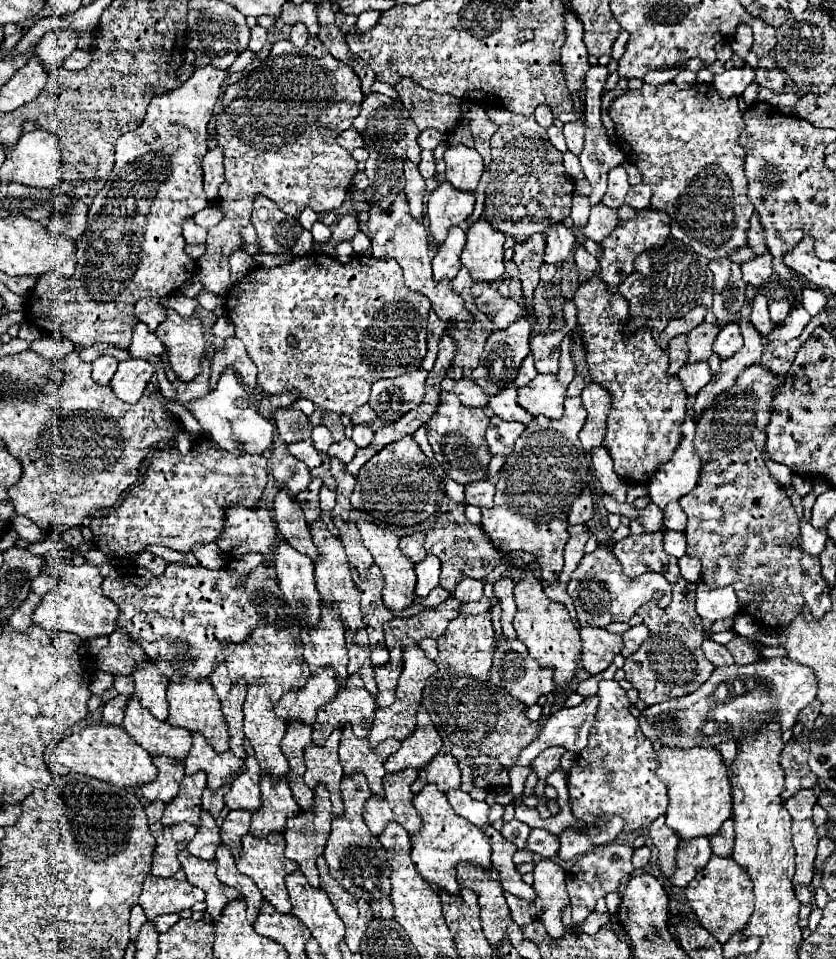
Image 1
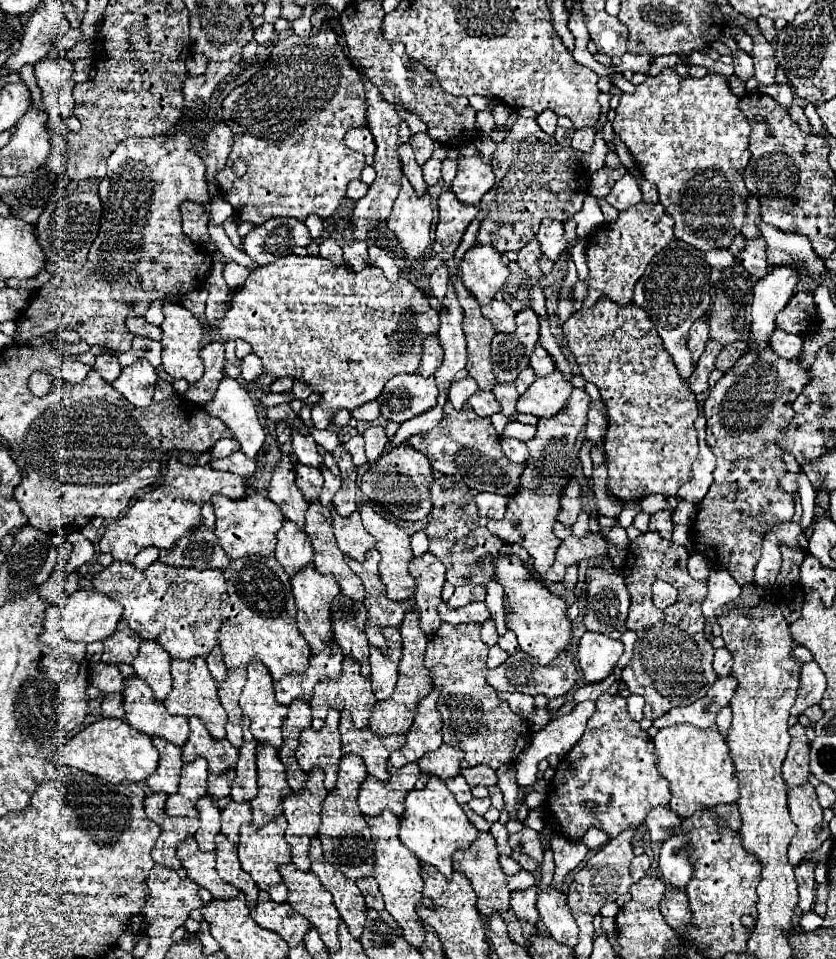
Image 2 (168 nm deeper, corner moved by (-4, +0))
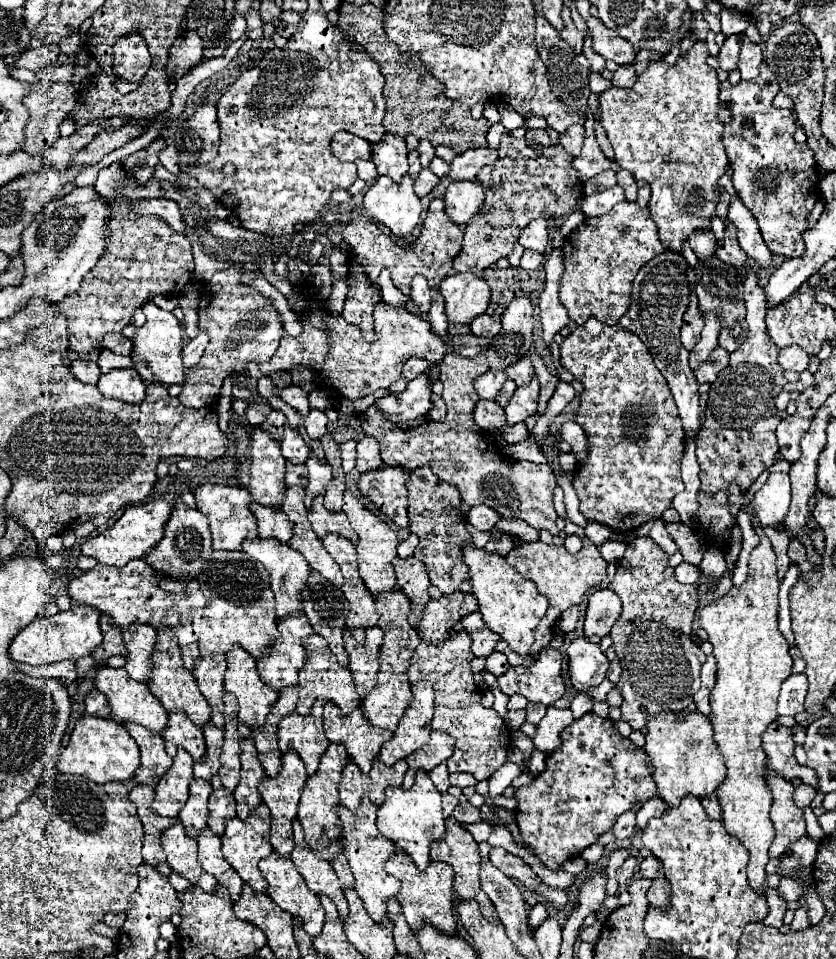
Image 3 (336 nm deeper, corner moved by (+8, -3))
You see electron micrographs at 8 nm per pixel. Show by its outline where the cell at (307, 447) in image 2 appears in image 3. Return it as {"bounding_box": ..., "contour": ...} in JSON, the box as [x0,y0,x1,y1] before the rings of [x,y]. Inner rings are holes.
{"bounding_box":[280,424,310,464],"contour":[[[288,424],[284,426],[280,448],[282,448],[282,456],[292,464],[304,464],[310,456],[310,448],[302,440],[302,436],[298,432],[294,432]]]}

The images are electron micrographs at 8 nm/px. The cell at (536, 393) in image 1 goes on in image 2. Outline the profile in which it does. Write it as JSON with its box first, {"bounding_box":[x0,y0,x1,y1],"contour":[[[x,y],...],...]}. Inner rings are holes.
{"bounding_box":[516,371,572,417],"contour":[[[554,371],[548,377],[534,381],[534,385],[518,399],[516,411],[536,417],[552,417],[554,413],[564,409],[572,389],[572,383],[564,381],[560,371]]]}

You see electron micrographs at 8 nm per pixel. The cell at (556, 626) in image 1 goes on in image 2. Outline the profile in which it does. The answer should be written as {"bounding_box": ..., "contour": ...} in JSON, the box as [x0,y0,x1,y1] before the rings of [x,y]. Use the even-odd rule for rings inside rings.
{"bounding_box":[494,555,572,665],"contour":[[[500,555],[494,561],[494,579],[504,587],[506,627],[516,633],[522,651],[536,657],[540,665],[548,665],[570,643],[572,623],[566,617],[566,601],[552,595],[548,587],[534,579],[528,567],[516,555]]]}

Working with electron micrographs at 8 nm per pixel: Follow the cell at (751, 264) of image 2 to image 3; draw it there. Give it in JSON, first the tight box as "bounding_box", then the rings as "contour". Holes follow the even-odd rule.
{"bounding_box":[716,224,748,268],"contour":[[[732,224],[726,226],[726,234],[724,234],[724,240],[718,242],[718,250],[716,250],[716,256],[720,260],[724,260],[726,264],[732,264],[734,268],[742,268],[746,266],[748,262],[748,256],[744,256],[744,250],[740,248],[738,244],[738,238],[736,238],[736,228]]]}

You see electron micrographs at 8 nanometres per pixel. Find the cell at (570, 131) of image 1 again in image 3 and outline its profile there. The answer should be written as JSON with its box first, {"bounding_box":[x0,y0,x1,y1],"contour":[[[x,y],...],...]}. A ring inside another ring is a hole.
{"bounding_box":[560,126,584,156],"contour":[[[572,126],[568,128],[568,132],[560,134],[560,146],[566,148],[566,152],[570,152],[572,156],[580,154],[584,142],[584,126]]]}

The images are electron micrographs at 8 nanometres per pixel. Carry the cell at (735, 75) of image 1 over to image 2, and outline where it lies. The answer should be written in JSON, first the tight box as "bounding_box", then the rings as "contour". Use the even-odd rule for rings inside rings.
{"bounding_box":[732,49,754,81],"contour":[[[736,49],[734,55],[732,55],[732,65],[734,65],[734,71],[736,75],[742,79],[742,81],[748,81],[750,77],[754,77],[754,65],[752,65],[752,57],[750,53],[742,51],[742,49]]]}

